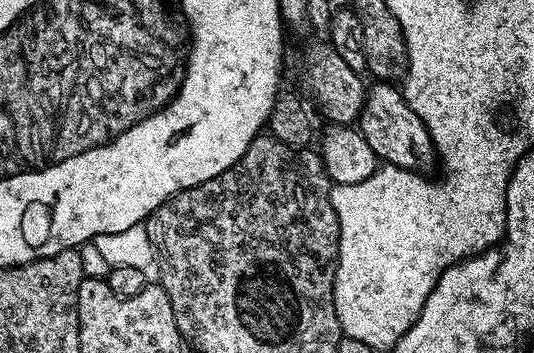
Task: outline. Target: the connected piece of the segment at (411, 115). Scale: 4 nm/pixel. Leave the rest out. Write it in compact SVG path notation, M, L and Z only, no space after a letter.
M374 82L367 87L366 101L362 107L361 114L358 115L356 127L361 132L364 142L372 146L372 150L378 156L379 161L394 164L398 168L406 168L410 172L429 173L429 168L436 164L436 153L434 143L424 126L424 122L412 106L403 98L401 91L390 82Z

